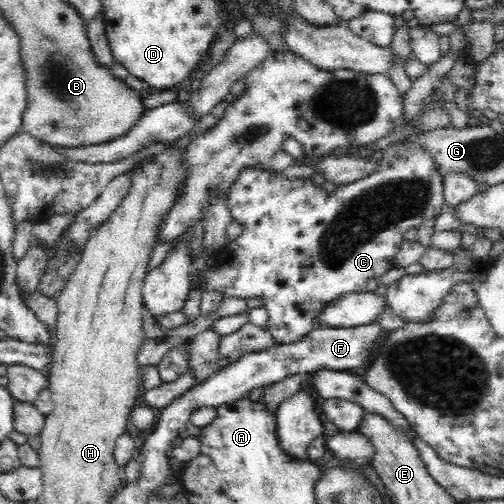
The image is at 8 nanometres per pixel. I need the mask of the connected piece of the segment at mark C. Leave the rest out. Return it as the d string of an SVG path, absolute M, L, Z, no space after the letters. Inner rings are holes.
M413 130L412 136L408 136L405 139L398 140L383 150L383 156L380 160L377 160L377 165L362 178L355 181L337 185L333 190L328 190L326 187L316 186L307 178L295 178L288 180L286 176L282 176L282 173L276 174L275 170L264 170L262 168L256 169L244 169L240 171L240 174L235 178L235 181L227 188L227 207L231 212L231 217L238 224L242 225L243 232L230 241L221 255L217 258L216 263L213 266L209 266L202 273L197 273L197 269L193 267L190 269L189 281L191 285L192 276L195 276L193 282L193 288L199 290L199 294L204 292L218 292L222 296L223 300L226 298L262 298L264 301L264 307L266 308L269 319L267 321L267 327L270 329L272 336L276 339L278 345L290 344L294 342L300 342L300 338L304 337L304 334L310 334L312 330L318 329L322 325L320 321L320 314L324 312L326 306L330 306L332 302L335 302L344 296L344 294L352 292L374 292L380 285L384 274L388 271L392 271L395 268L395 256L400 250L404 242L404 234L410 229L418 229L418 226L424 222L424 220L432 220L432 218L438 217L440 212L445 207L445 200L443 195L444 188L444 173L434 161L432 153L426 151L426 147L422 147L416 138L424 137L424 130Z

